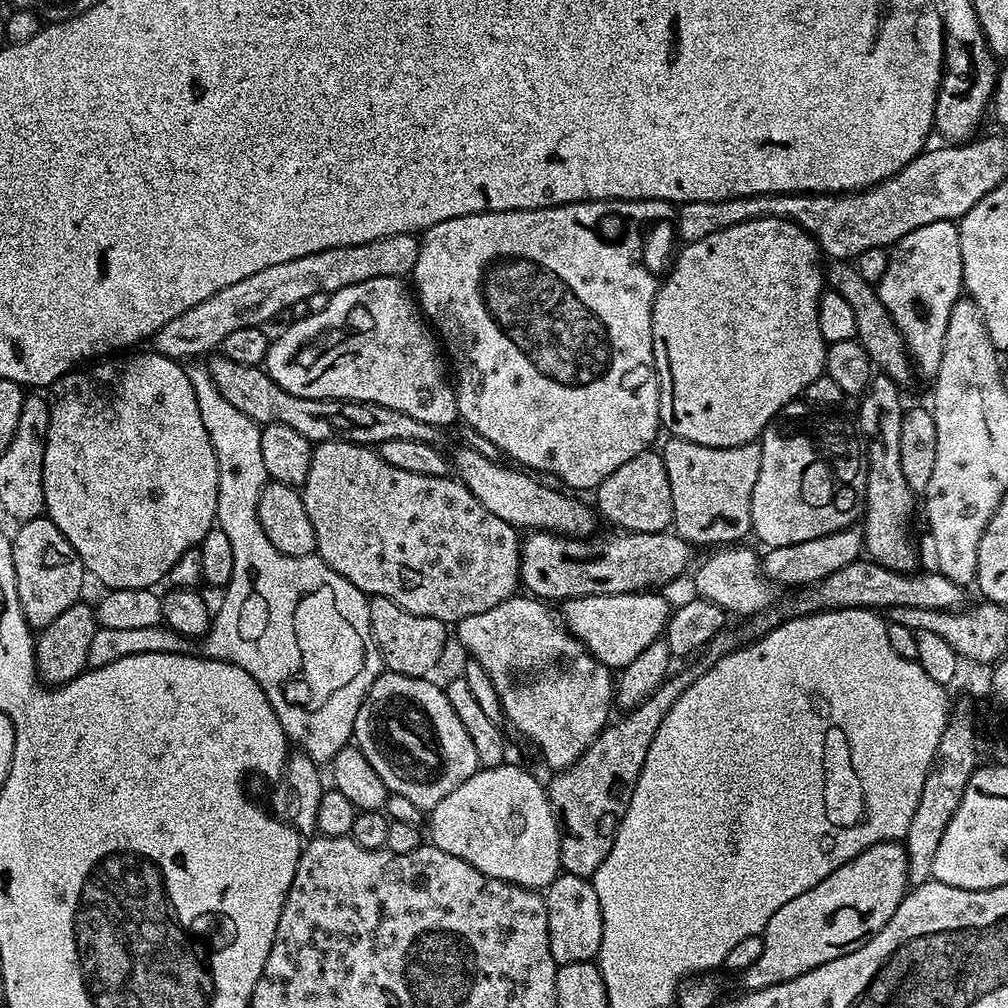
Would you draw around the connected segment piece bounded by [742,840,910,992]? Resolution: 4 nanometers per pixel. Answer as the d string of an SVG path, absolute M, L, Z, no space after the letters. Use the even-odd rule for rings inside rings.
M887 840L862 850L862 854L838 866L838 870L834 870L830 878L822 878L818 886L806 890L806 894L798 894L798 898L786 902L786 906L782 906L782 910L778 910L778 914L770 918L762 933L764 945L758 962L745 968L742 973L745 984L743 987L747 991L757 992L766 986L778 986L778 982L790 982L790 978L798 978L798 974L806 974L806 970L814 966L834 962L834 958L842 958L842 954L858 950L868 937L886 926L909 888L908 854L903 843Z

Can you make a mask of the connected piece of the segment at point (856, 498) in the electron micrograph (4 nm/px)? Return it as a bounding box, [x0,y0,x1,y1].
[750,402,868,548]

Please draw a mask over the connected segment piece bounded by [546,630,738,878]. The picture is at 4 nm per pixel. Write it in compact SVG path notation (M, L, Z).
M723 630L717 633L699 653L700 660L694 661L681 672L673 671L668 679L660 683L658 690L654 690L651 698L624 714L621 720L613 719L570 767L557 771L553 775L556 777L547 781L548 800L555 808L562 825L560 866L564 872L591 878L598 866L602 866L602 858L606 858L606 854L610 854L610 846L614 846L616 831L630 806L638 774L642 774L646 750L650 750L650 742L654 742L654 734L658 732L662 718L666 716L670 706L674 706L674 702L682 698L684 691L714 666L714 662L737 647L738 640L729 632Z

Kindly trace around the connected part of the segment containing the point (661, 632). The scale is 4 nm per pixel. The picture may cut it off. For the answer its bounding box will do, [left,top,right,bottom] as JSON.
[562,590,670,670]

